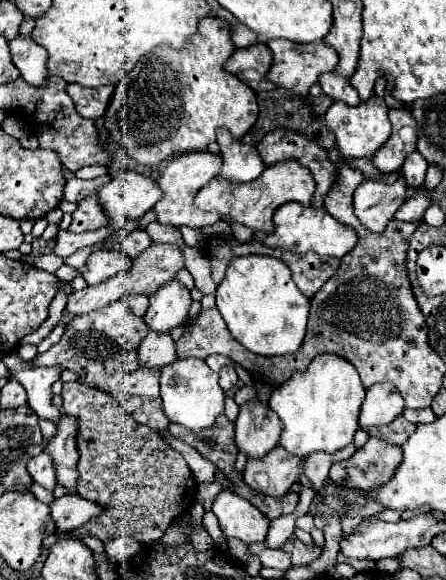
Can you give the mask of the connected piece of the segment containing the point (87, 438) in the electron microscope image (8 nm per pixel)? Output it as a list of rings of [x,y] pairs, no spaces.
[[[72,381],[64,383],[62,399],[62,413],[78,419],[78,495],[102,505],[102,513],[72,535],[76,539],[90,535],[100,541],[130,535],[144,545],[160,539],[196,499],[196,481],[186,461],[166,445],[158,431],[138,425],[112,395]]]

